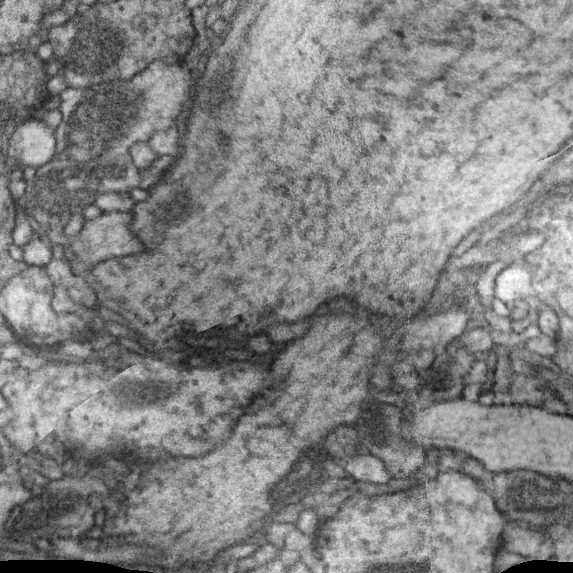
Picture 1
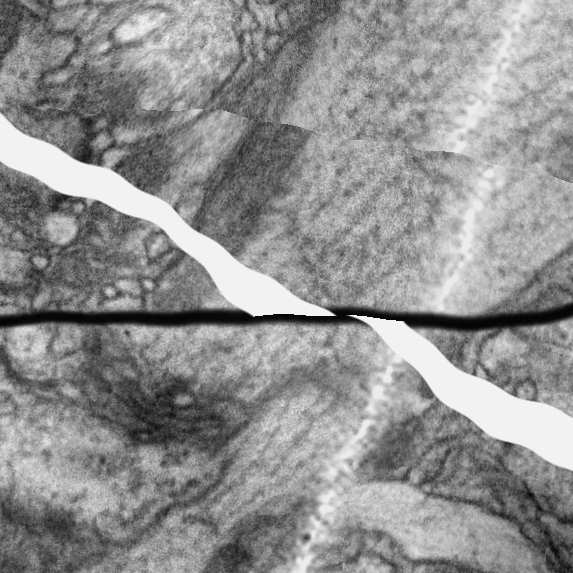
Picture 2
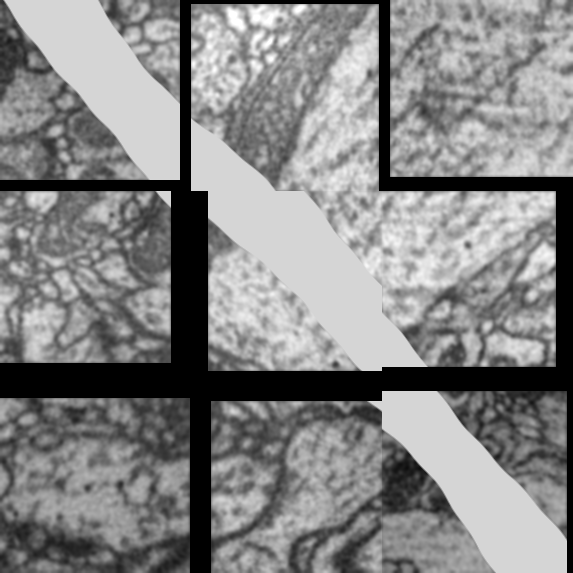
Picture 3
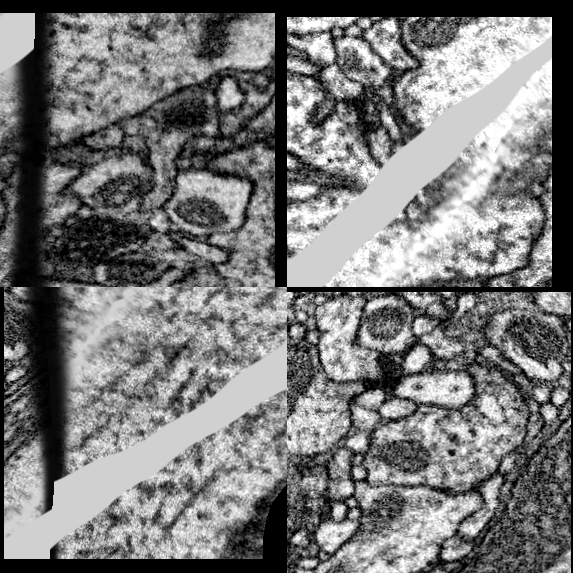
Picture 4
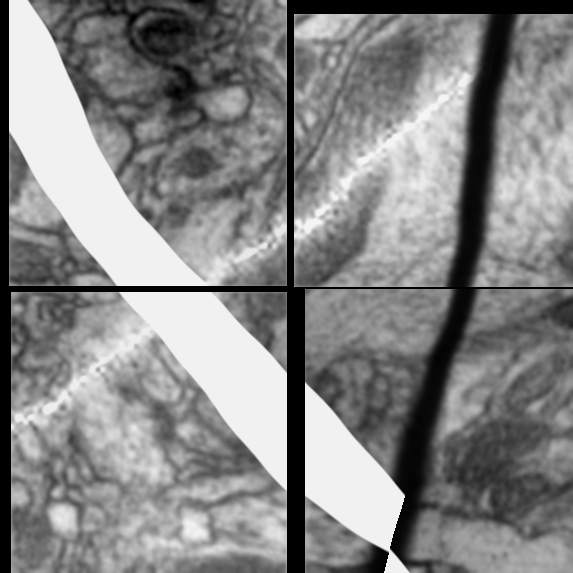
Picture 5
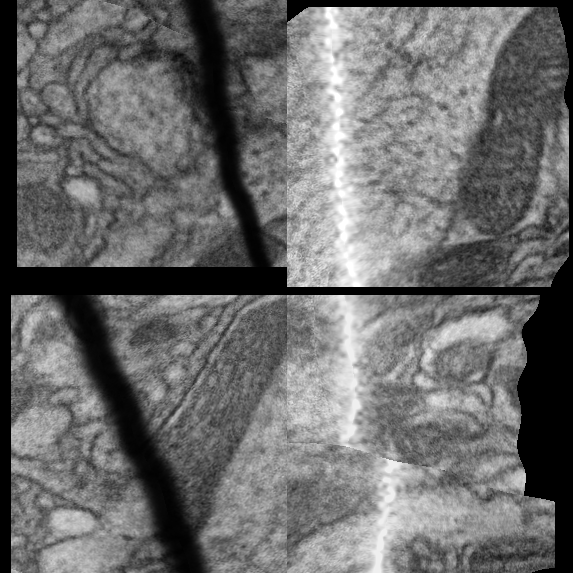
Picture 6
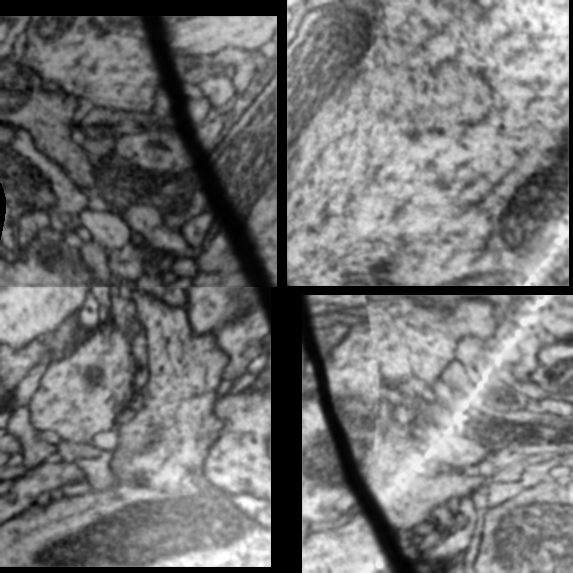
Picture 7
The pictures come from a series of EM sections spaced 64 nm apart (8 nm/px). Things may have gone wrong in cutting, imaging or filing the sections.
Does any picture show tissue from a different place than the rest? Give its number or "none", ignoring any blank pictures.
none

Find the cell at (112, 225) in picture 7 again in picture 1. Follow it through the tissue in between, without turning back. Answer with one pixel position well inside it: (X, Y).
(31, 144)

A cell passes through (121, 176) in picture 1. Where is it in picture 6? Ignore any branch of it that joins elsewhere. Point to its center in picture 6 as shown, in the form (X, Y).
(75, 567)

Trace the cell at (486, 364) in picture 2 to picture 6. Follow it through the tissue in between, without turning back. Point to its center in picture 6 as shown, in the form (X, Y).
(458, 350)

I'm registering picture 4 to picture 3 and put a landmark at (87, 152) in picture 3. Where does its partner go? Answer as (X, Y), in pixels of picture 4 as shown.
(382, 473)

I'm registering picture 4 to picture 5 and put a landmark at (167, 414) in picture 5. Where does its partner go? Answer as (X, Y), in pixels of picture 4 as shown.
(372, 101)

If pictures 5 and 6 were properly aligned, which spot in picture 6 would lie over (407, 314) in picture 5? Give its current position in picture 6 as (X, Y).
(238, 1)

